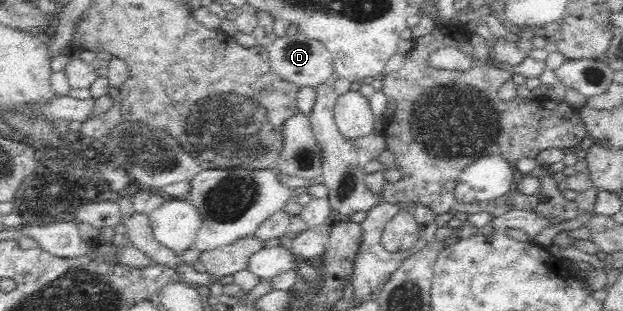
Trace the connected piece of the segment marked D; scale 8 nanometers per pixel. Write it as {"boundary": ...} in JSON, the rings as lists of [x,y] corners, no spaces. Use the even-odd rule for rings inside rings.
{"boundary":[[[290,23],[285,35],[276,36],[268,47],[267,54],[270,56],[272,68],[279,73],[281,79],[299,87],[300,85],[314,87],[334,74],[331,53],[324,46],[324,42],[302,34],[298,31],[298,25],[294,23]]]}

